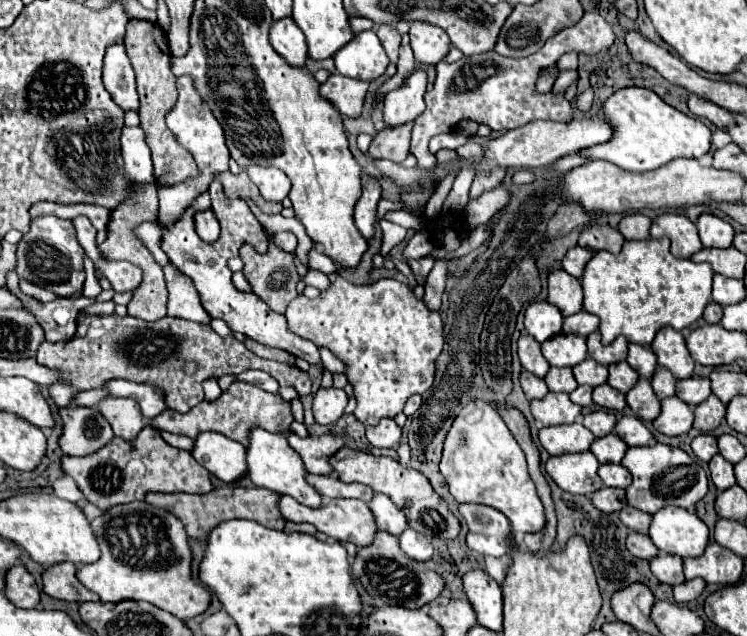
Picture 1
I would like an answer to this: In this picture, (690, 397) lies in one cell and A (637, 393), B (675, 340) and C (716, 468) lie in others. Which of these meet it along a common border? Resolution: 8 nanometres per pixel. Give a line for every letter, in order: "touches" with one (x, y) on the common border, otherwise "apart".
A: apart
B: touches (685, 377)
C: apart

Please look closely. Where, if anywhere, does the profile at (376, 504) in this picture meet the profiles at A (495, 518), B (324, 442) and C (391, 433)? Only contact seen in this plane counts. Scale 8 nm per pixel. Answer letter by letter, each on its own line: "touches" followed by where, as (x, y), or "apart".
A: apart
B: apart
C: apart

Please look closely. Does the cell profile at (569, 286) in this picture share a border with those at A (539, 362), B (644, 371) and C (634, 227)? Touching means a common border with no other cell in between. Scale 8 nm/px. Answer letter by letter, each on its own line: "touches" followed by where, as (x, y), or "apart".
A: apart
B: apart
C: apart

